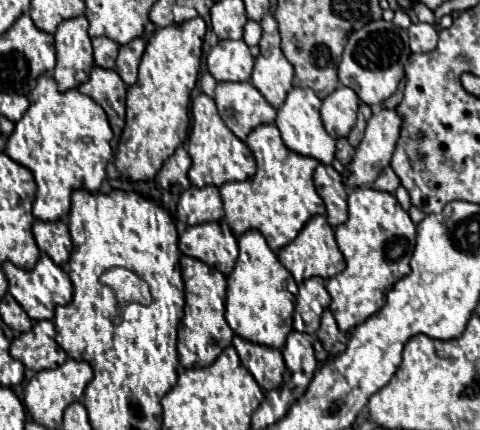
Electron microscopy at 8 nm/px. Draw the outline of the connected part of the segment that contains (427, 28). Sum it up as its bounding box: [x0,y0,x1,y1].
[407,22,437,52]

